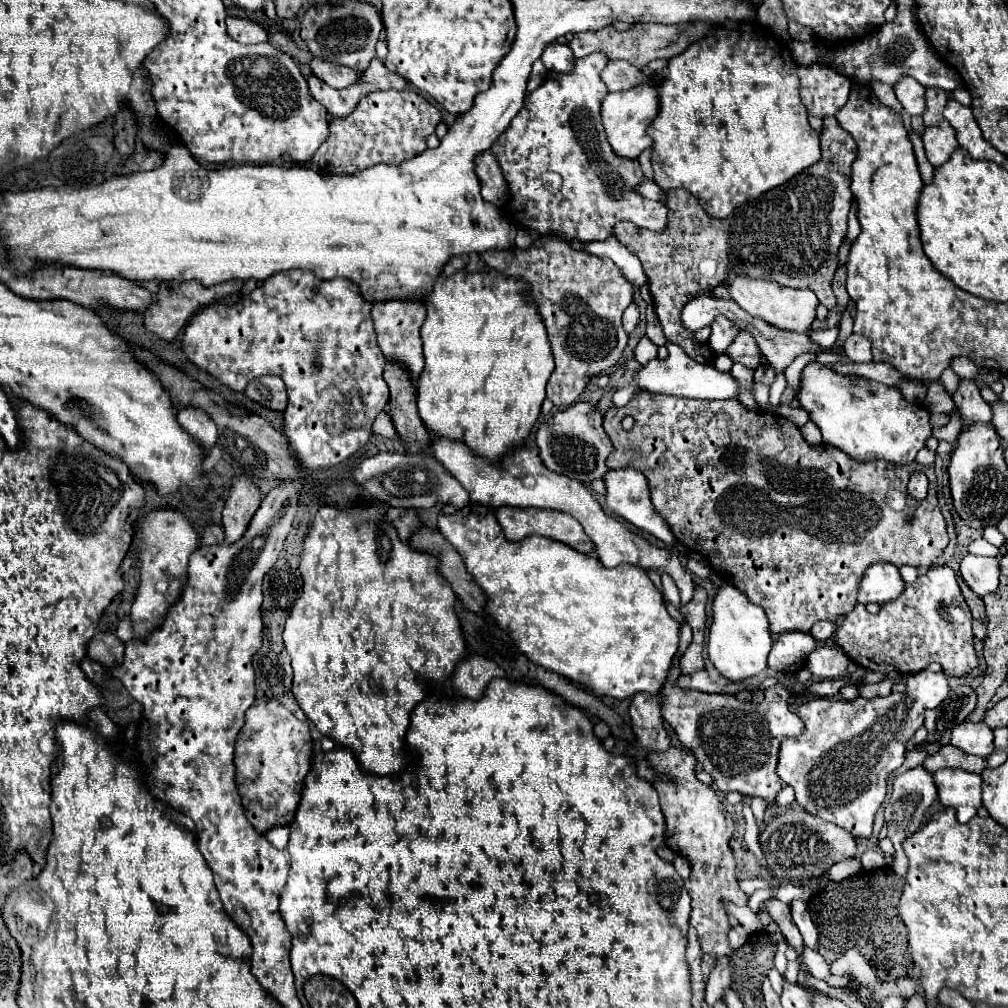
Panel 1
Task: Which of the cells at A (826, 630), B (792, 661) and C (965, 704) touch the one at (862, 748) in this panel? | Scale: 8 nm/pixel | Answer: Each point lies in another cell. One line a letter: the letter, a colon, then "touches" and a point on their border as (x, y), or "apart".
A: apart
B: apart
C: touches (935, 707)

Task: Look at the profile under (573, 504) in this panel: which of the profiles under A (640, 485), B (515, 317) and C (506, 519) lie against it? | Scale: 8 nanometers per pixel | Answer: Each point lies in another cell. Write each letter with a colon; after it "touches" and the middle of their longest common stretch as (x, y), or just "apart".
A: touches (607, 511)
B: touches (479, 457)
C: touches (561, 512)

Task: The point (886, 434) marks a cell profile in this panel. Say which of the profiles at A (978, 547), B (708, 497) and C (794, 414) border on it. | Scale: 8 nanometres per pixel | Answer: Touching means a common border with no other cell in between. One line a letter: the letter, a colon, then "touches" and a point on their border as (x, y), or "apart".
A: apart
B: touches (864, 460)
C: touches (806, 410)

